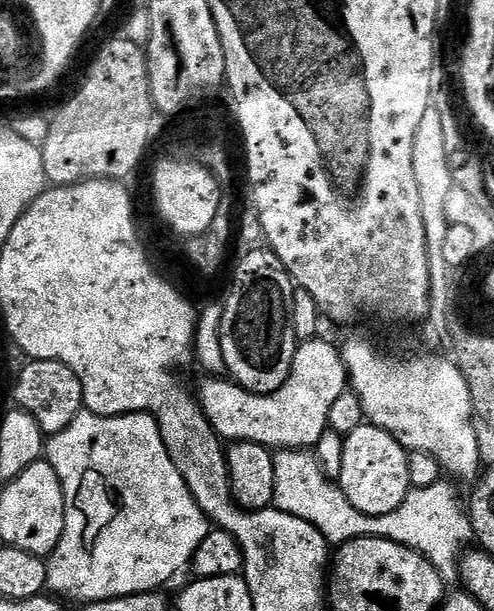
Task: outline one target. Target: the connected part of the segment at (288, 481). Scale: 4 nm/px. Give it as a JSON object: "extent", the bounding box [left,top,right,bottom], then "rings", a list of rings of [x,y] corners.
{"extent":[274,451,475,586],"rings":[[[279,451],[274,457],[274,465],[276,466],[276,490],[274,491],[274,504],[276,507],[281,512],[287,512],[296,518],[304,518],[304,522],[316,526],[316,530],[320,530],[320,534],[324,534],[327,544],[341,546],[356,538],[379,536],[385,540],[396,542],[400,546],[408,546],[412,550],[416,550],[424,558],[428,558],[428,562],[432,562],[432,566],[436,566],[443,584],[453,586],[453,584],[457,585],[459,583],[460,561],[467,551],[468,545],[466,543],[469,540],[473,541],[475,535],[467,509],[464,507],[463,497],[462,500],[458,497],[458,492],[449,484],[449,482],[451,483],[449,479],[438,480],[436,486],[411,488],[404,498],[404,502],[400,502],[400,506],[396,506],[396,510],[392,510],[392,514],[369,516],[360,510],[356,510],[356,506],[352,506],[352,502],[348,502],[348,498],[342,493],[341,487],[335,481],[327,478],[324,470],[320,470],[316,458],[309,451]]]}

